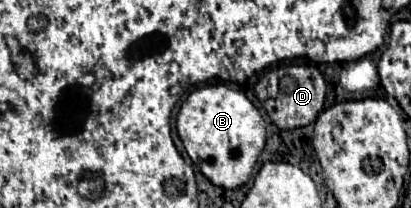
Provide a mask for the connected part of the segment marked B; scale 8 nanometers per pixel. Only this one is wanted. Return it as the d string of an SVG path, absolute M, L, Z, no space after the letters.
M223 83L199 87L187 97L177 115L177 133L199 171L223 189L245 185L265 147L265 121L261 113L245 93Z

